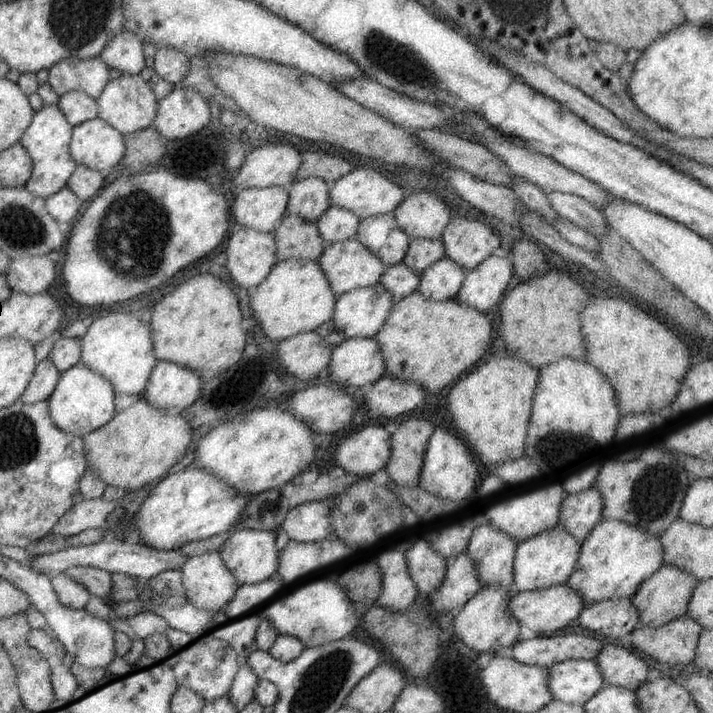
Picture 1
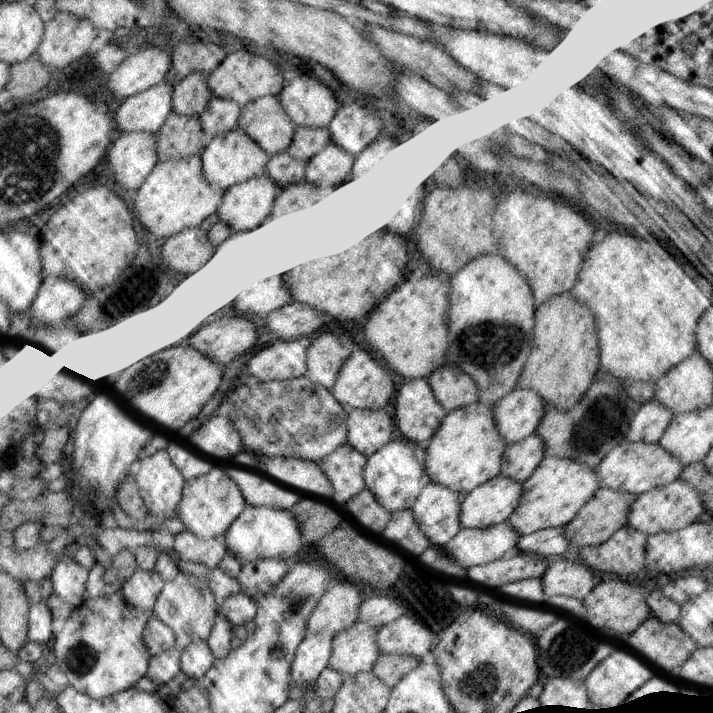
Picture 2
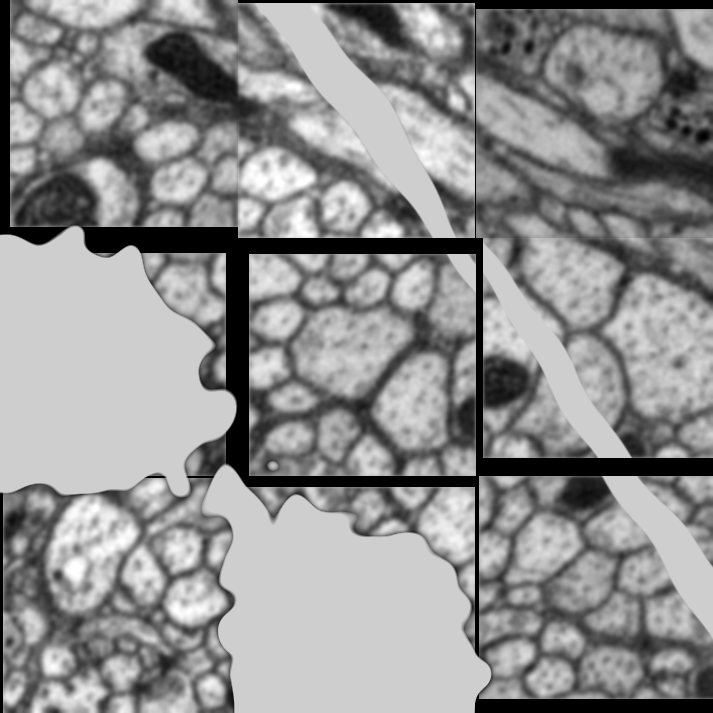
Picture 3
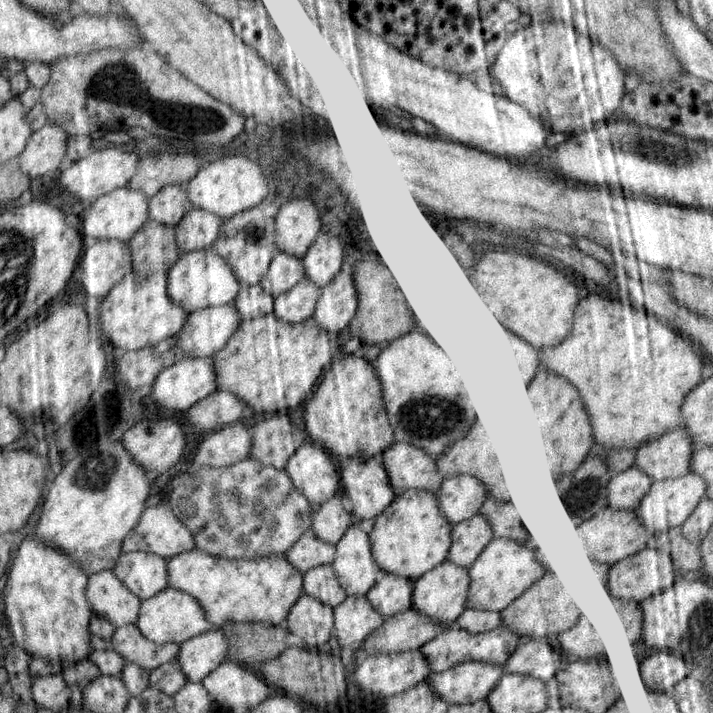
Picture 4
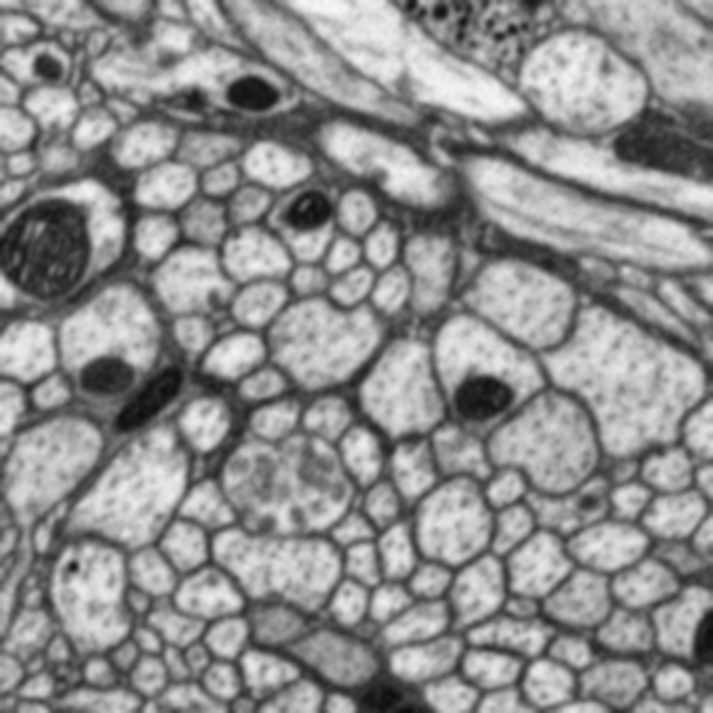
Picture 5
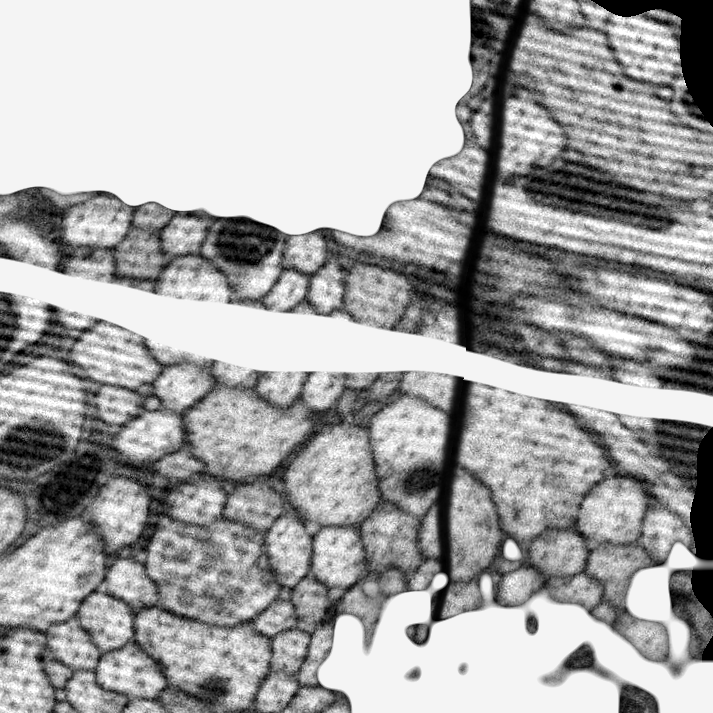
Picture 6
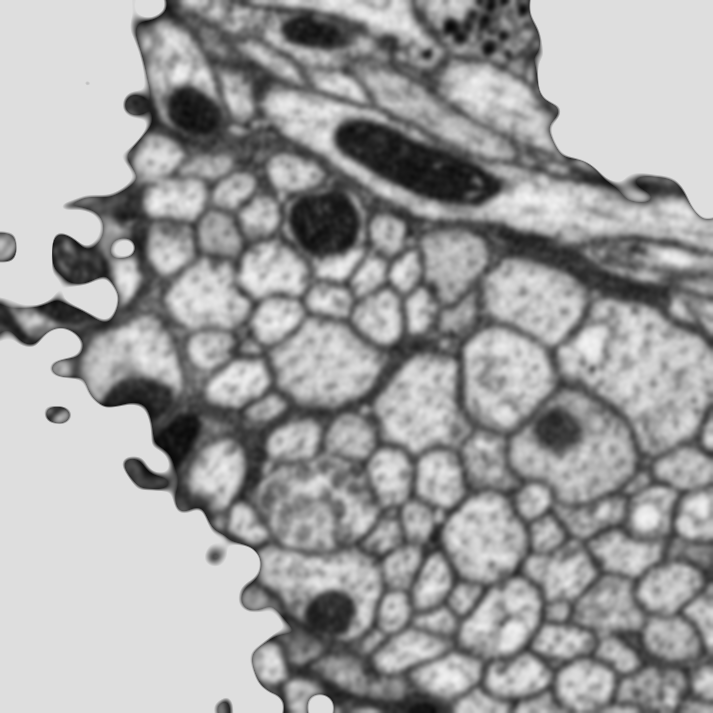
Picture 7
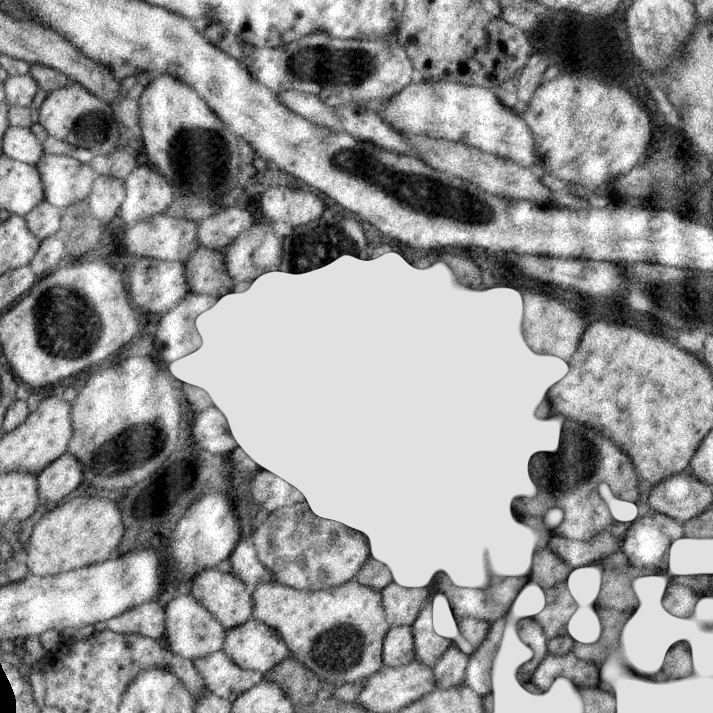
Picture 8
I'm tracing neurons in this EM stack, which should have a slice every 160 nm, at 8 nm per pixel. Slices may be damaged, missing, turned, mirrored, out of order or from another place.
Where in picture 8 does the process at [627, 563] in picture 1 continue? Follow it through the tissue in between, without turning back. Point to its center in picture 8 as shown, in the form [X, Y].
[561, 611]

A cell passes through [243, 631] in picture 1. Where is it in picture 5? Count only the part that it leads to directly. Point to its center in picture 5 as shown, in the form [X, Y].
[175, 629]

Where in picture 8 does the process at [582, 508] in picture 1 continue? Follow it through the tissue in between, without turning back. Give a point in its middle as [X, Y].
[546, 570]

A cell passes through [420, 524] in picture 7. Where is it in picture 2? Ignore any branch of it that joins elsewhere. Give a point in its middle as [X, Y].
[369, 429]

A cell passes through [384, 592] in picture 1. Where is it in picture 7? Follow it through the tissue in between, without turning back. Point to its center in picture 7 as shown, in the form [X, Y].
[394, 611]

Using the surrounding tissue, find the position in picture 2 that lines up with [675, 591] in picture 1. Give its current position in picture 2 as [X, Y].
[627, 499]

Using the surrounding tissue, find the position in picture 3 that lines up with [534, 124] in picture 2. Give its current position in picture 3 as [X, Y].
[571, 189]

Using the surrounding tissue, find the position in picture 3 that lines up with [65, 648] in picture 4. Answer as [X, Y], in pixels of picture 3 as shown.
[87, 630]

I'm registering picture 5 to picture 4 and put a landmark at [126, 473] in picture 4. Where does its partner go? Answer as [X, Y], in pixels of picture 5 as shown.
[189, 435]

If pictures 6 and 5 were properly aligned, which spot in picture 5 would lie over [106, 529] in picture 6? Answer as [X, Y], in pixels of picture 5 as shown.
[178, 461]

